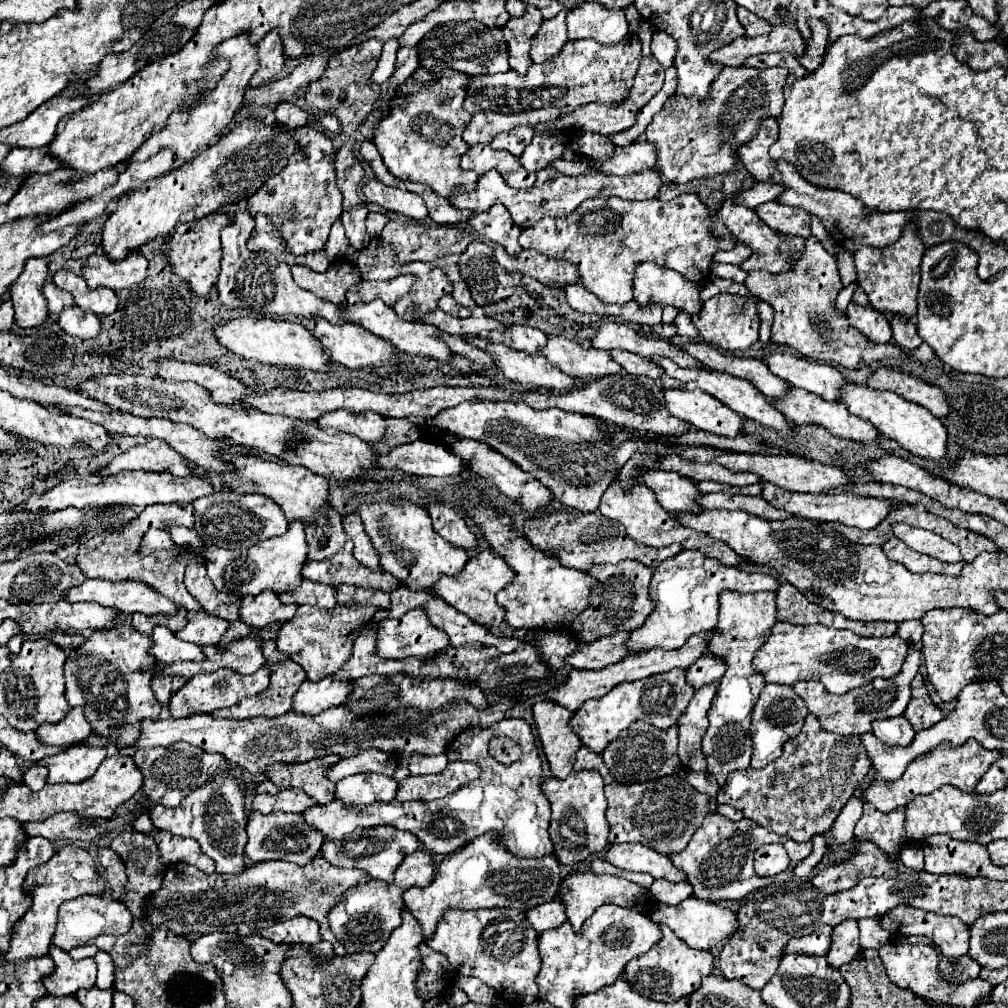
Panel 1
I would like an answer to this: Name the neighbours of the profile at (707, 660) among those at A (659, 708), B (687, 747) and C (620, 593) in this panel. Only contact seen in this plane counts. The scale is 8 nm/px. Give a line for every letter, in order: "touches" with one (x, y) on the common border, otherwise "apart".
A: touches (687, 681)
B: touches (706, 684)
C: apart

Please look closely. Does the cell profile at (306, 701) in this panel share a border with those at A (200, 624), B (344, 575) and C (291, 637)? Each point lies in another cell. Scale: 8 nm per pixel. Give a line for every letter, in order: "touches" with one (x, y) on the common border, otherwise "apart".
A: apart
B: apart
C: touches (319, 679)

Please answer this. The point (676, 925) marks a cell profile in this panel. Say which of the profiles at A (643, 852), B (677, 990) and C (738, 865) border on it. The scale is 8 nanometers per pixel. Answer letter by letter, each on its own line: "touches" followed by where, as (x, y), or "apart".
A: apart
B: touches (682, 940)
C: touches (705, 899)

